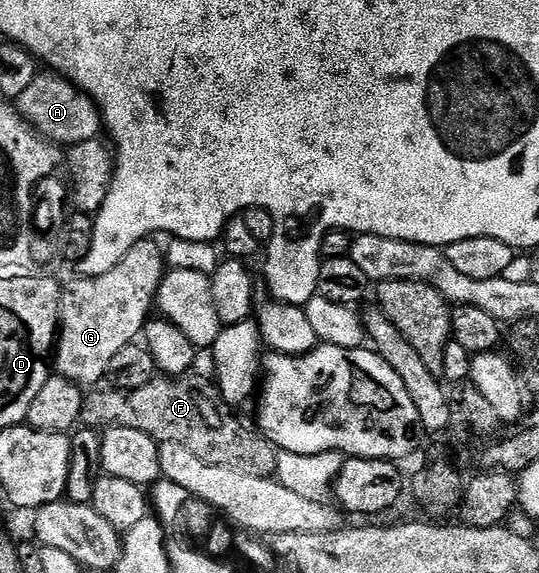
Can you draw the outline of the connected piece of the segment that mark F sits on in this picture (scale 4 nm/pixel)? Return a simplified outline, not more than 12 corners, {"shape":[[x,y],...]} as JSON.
{"shape":[[205,378],[93,388],[85,428],[136,428],[273,478],[276,446]]}

